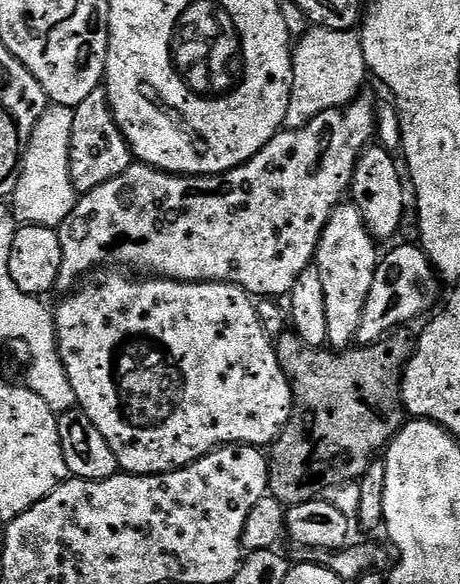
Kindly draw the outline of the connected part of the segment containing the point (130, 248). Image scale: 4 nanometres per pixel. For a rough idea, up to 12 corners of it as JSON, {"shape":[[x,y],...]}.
{"shape":[[365,98],[219,176],[77,197],[57,291],[103,266],[286,298],[376,136]]}

